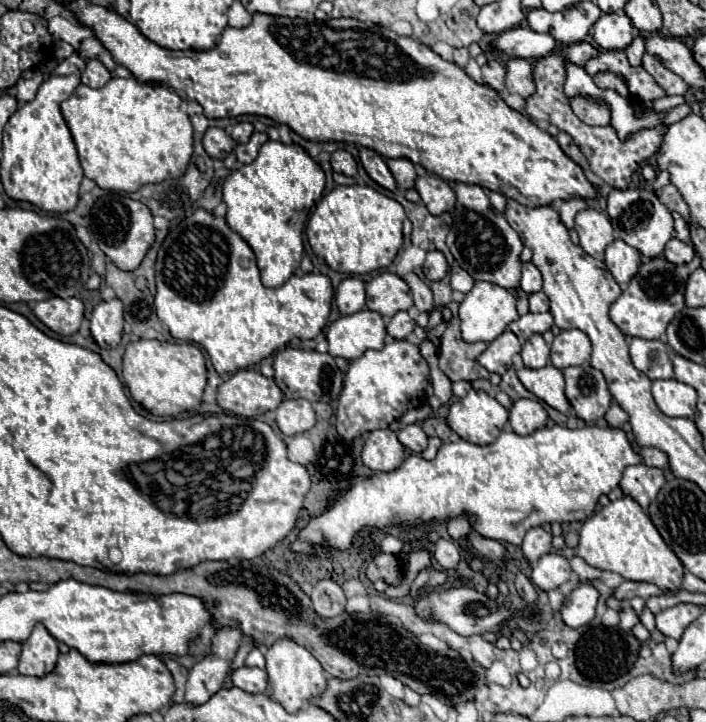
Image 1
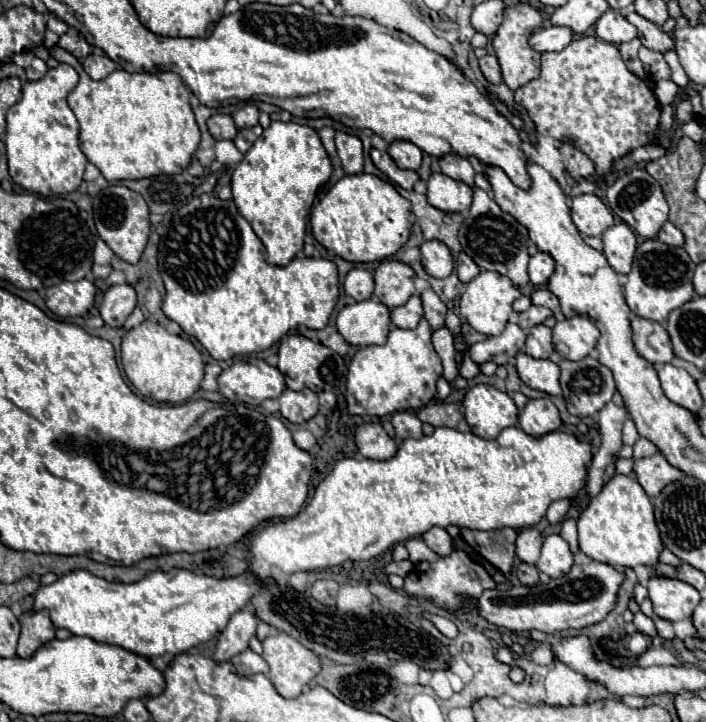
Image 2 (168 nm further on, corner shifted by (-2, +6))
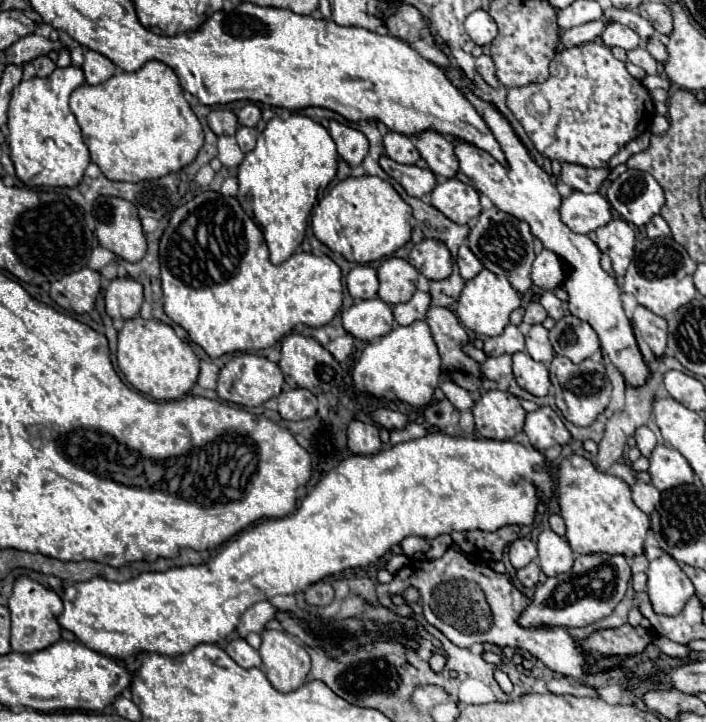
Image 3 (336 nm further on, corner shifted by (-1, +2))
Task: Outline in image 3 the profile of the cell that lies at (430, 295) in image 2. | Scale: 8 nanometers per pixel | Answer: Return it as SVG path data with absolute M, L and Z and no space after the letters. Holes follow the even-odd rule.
M430 307L426 323L432 329L432 337L442 357L442 375L462 389L478 395L484 375L480 371L480 363L462 351L470 339L456 315L446 307Z

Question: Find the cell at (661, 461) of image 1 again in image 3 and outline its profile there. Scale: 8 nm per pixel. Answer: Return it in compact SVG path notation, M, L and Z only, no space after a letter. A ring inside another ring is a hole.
M642 427L642 429L636 431L634 437L636 437L636 443L638 443L640 453L644 457L648 457L654 451L654 447L656 447L656 435L654 435L654 431L648 429L648 427Z

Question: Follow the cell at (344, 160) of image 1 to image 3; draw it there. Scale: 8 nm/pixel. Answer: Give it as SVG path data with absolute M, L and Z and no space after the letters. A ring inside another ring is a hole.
M330 121L330 135L338 147L338 155L348 161L352 167L354 165L360 165L362 159L366 157L368 153L368 141L366 137L358 131L358 129L352 129L348 125L342 125L338 121Z

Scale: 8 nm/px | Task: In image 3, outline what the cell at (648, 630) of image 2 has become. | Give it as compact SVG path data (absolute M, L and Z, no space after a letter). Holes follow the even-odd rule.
M654 637L654 643L660 647L662 653L666 653L670 657L682 657L684 659L684 657L690 655L690 647L680 645L680 643L674 643L674 641L666 639L666 637Z

